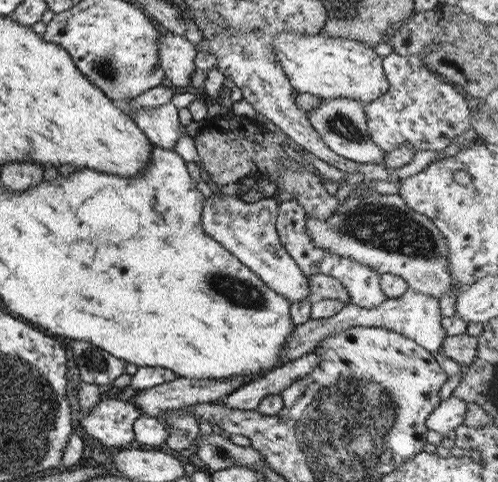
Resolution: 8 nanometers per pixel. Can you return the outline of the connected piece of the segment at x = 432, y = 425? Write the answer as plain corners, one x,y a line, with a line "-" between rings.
450,395
448,399
440,401
440,404
428,415
425,426
428,431
446,435
456,431
463,425
464,415
468,410
466,401

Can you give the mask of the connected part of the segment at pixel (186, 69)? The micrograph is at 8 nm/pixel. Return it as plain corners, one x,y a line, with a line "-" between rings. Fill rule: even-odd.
166,32
158,36
158,55
160,55
160,66
164,69
165,77
176,88
188,88
194,70
196,54
199,50
196,45
188,41
186,36
176,36
172,32

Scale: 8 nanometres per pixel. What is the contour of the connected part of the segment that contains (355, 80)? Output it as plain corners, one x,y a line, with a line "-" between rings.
282,31
274,35
274,55
294,90
320,99
348,98
362,104
375,101
389,89
383,57
356,39
330,37
326,33
298,35

